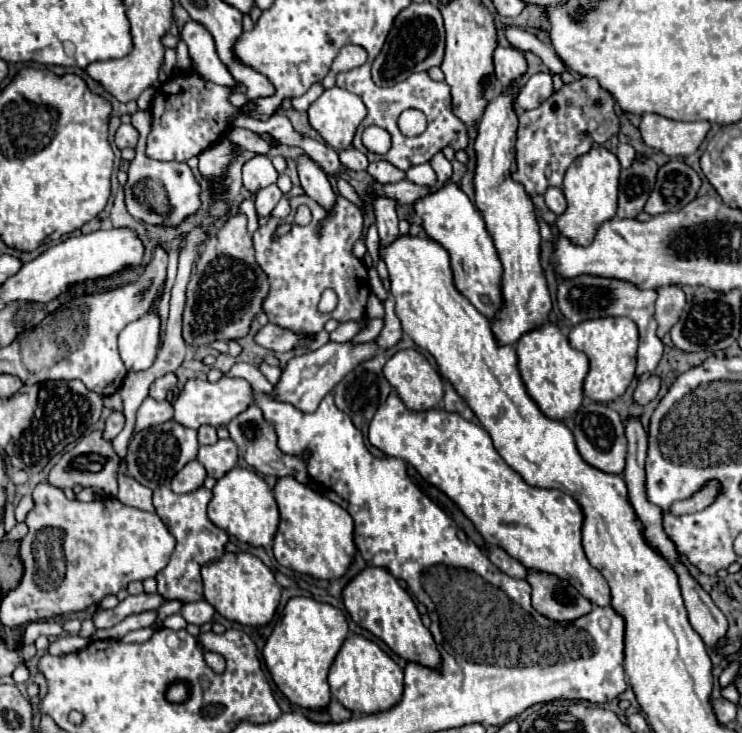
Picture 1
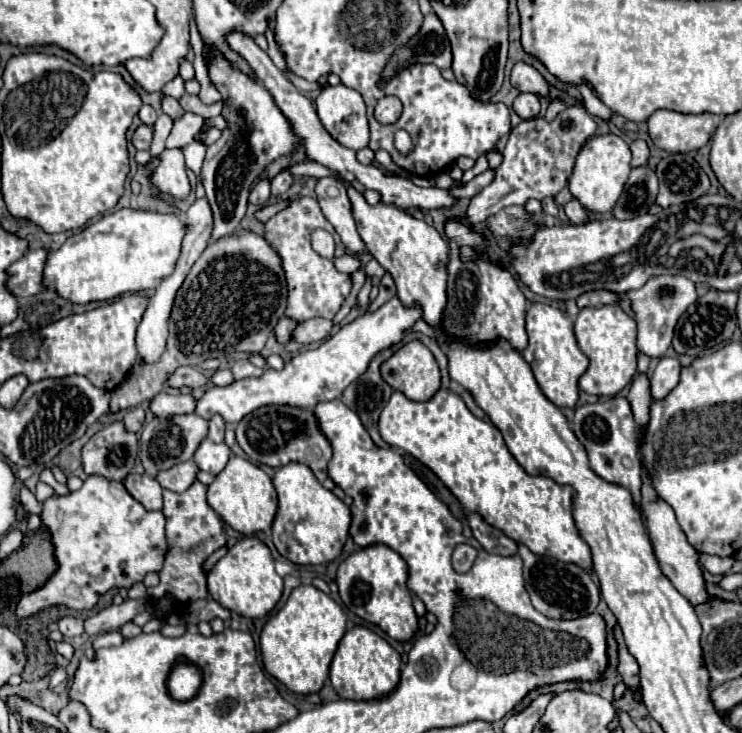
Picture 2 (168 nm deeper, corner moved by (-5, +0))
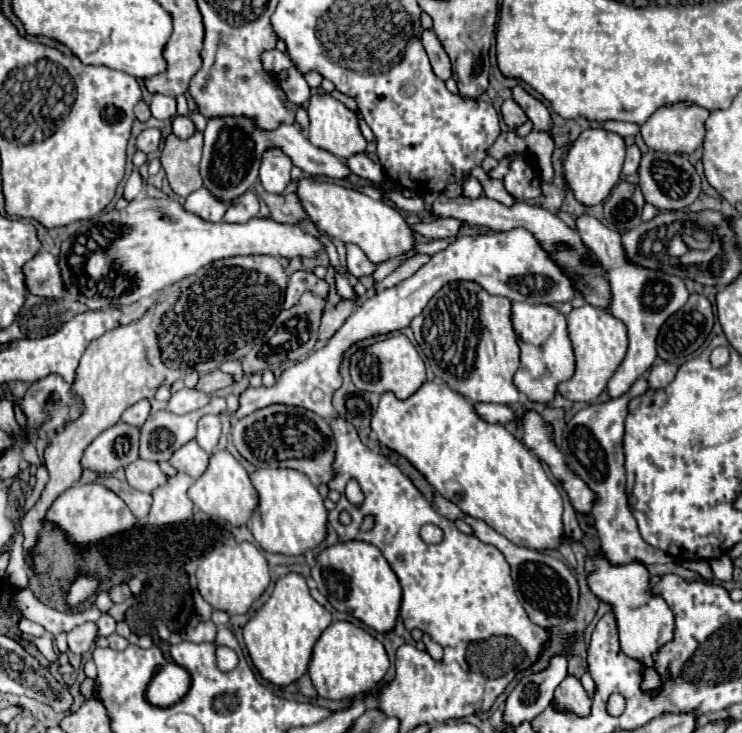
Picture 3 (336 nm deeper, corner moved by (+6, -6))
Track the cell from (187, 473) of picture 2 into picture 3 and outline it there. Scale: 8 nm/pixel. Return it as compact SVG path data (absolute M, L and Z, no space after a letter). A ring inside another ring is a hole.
M138 458L126 466L126 480L132 488L140 492L152 492L158 486L164 486L168 482L168 476L158 468L156 462Z

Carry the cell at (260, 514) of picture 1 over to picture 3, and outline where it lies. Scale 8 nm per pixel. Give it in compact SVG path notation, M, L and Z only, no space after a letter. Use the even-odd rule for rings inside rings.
M226 450L212 454L208 470L198 480L194 480L194 484L188 490L188 496L190 496L190 500L194 502L194 506L198 510L202 510L202 512L206 512L210 516L228 520L232 526L246 526L252 512L256 510L256 504L258 504L256 488L252 488L248 472Z

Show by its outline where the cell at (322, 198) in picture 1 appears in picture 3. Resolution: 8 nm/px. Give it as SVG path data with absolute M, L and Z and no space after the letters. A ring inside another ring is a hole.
M344 244L344 246L346 246L346 266L356 278L374 272L376 264L372 264L356 244Z

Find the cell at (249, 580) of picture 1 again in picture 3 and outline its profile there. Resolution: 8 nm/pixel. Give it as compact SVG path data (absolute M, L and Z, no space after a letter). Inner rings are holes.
M240 542L236 546L216 546L196 570L198 592L214 608L228 614L246 614L252 604L264 594L270 584L268 562L260 548L250 542Z

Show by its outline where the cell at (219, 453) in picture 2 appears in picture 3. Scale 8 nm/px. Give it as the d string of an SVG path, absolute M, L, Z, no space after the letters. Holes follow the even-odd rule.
M190 440L180 450L174 452L174 456L170 458L170 464L178 472L184 472L184 474L188 474L192 478L200 478L204 474L204 468L208 468L208 460L210 460L210 454L204 452L196 444L196 440Z

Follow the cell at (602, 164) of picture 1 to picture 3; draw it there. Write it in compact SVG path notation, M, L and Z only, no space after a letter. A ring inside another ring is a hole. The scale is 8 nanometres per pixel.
M602 128L584 130L572 144L564 162L564 178L568 182L568 188L574 192L574 198L584 206L596 206L604 202L614 184L620 180L624 154L624 140L618 134L606 132Z

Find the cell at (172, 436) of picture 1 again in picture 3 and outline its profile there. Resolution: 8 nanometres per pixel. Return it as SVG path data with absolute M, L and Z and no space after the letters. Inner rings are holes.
M214 402L184 416L158 410L140 428L140 458L168 462L180 446L196 436L196 424L200 416L210 412L216 412Z

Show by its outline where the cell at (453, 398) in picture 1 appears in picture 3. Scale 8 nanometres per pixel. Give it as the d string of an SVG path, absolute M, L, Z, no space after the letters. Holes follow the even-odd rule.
M474 402L476 414L482 420L488 422L498 422L498 424L508 424L514 420L514 410L504 404L484 404L484 402Z

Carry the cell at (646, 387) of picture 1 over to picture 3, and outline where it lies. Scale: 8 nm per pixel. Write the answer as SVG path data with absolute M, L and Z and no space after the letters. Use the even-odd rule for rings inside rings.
M670 362L652 366L652 368L650 368L650 374L648 374L648 386L650 386L652 390L666 388L666 386L674 380L676 370L678 370L678 366L676 366L676 364L670 364Z

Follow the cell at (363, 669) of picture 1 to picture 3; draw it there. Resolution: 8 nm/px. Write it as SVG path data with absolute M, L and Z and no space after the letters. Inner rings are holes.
M334 622L318 638L308 666L308 674L318 696L328 700L344 700L374 688L388 672L388 666L388 654L374 636L350 622Z

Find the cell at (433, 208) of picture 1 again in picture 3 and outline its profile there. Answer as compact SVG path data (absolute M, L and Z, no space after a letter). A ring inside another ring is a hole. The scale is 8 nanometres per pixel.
M450 282L440 292L432 296L428 306L410 324L416 342L426 354L432 372L454 386L460 394L468 396L472 402L498 402L498 404L518 404L520 392L516 390L512 376L520 364L520 348L512 328L512 302L504 296L492 296L476 282Z

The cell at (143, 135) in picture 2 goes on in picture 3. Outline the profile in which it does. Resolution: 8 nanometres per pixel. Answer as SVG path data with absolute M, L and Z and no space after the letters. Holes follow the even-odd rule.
M148 128L148 130L144 130L144 132L136 138L136 148L138 148L140 152L146 152L146 154L156 152L158 146L160 146L160 140L162 140L160 130Z

